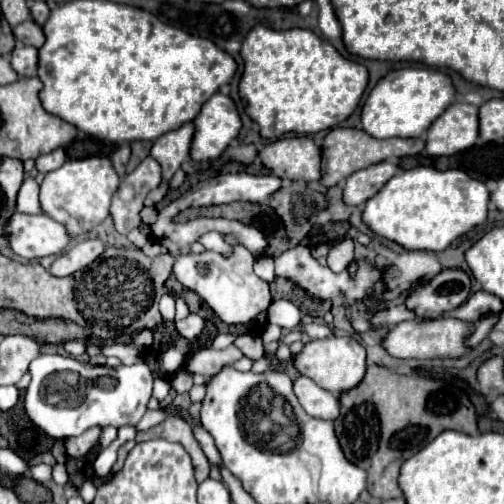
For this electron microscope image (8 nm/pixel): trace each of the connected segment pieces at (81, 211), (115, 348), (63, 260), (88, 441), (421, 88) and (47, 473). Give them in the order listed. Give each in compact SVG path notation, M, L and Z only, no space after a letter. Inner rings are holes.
M90 156L86 159L66 161L60 169L44 175L40 185L40 207L42 211L66 225L68 235L80 237L100 225L110 213L112 193L118 189L118 175L106 156Z
M122 343L102 345L100 351L102 351L106 357L110 357L110 355L118 357L124 365L132 365L132 363L136 363L136 361L142 361L142 355L140 355L138 349L134 349L134 347L130 347L130 345L122 345Z
M86 239L76 243L74 247L66 249L50 267L50 273L54 277L66 277L72 275L84 267L88 267L94 259L98 259L104 251L104 243L100 239Z
M92 427L92 429L88 429L86 433L82 433L78 437L68 437L64 441L66 453L70 457L84 457L96 445L98 437L100 437L100 427Z
M396 69L384 75L370 91L360 121L372 137L420 137L428 125L454 101L454 87L446 73L436 69Z
M37 464L30 467L31 478L38 483L44 483L52 478L52 467L47 464Z

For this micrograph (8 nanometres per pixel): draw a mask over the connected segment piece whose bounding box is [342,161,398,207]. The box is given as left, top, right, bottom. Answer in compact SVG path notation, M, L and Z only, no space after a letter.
M382 161L352 173L344 183L344 195L342 195L344 203L356 207L362 205L386 185L386 181L396 173L396 169L398 169L396 161Z

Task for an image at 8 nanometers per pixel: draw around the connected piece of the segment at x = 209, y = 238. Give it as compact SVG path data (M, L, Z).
M214 231L202 235L202 237L200 237L200 243L202 243L206 249L210 249L210 251L218 251L218 253L222 253L224 257L230 257L230 255L234 253L234 247L232 247L230 243L224 241L224 235L214 233Z

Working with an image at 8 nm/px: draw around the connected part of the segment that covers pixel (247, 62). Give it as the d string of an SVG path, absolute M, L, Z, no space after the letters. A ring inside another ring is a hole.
M256 25L244 37L240 57L244 71L238 95L244 101L246 115L260 125L260 135L266 139L284 133L308 135L336 127L356 109L368 85L364 65L342 57L310 29L274 31Z

